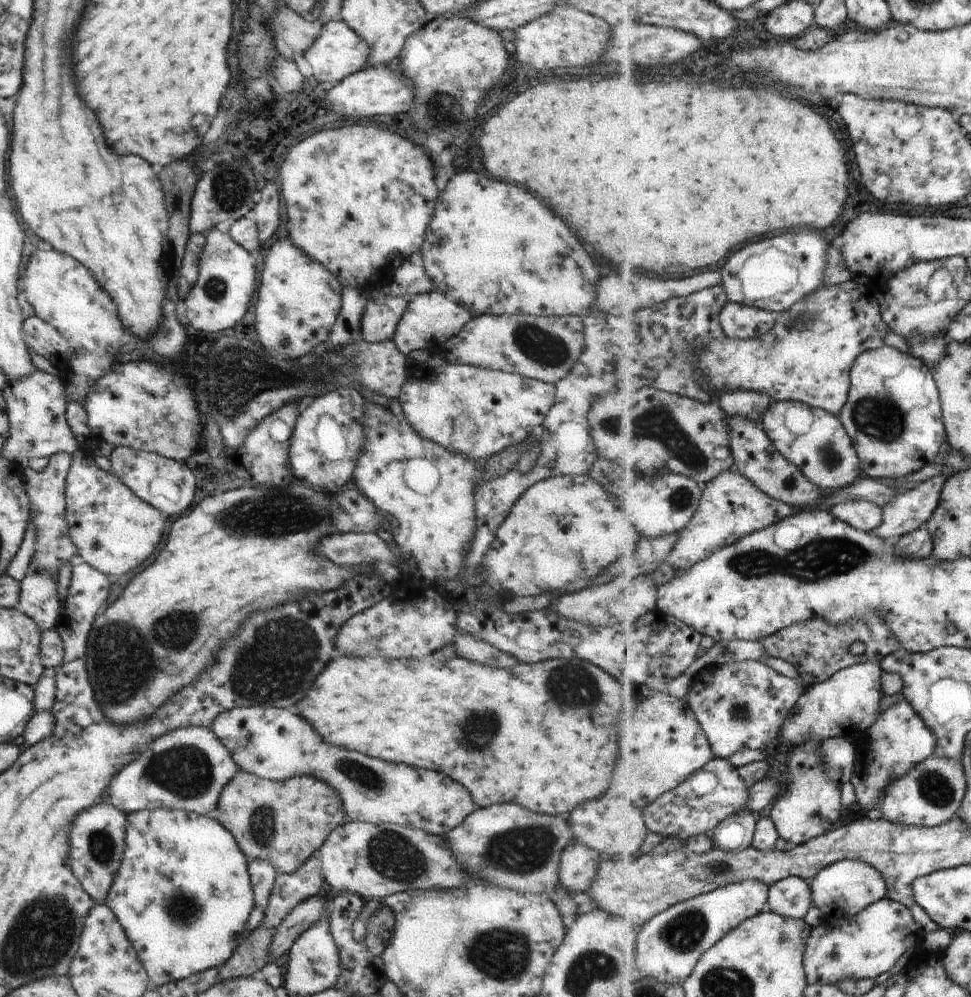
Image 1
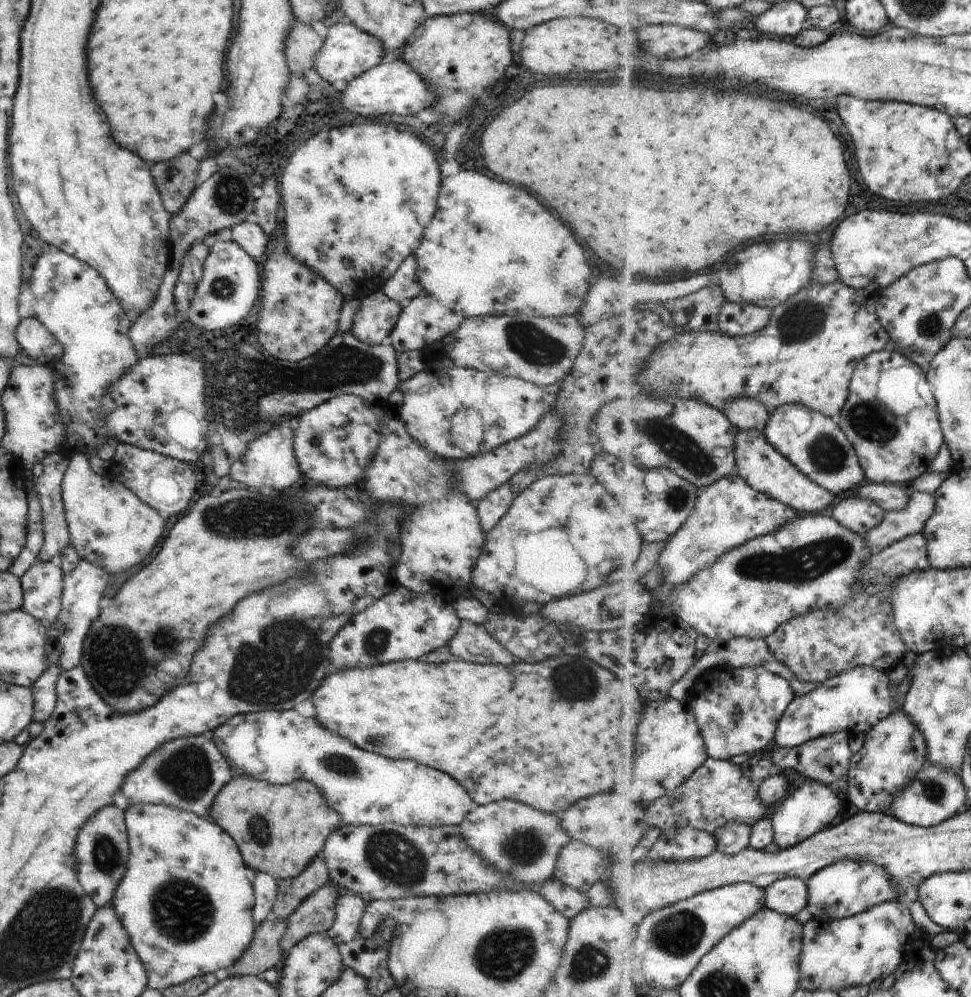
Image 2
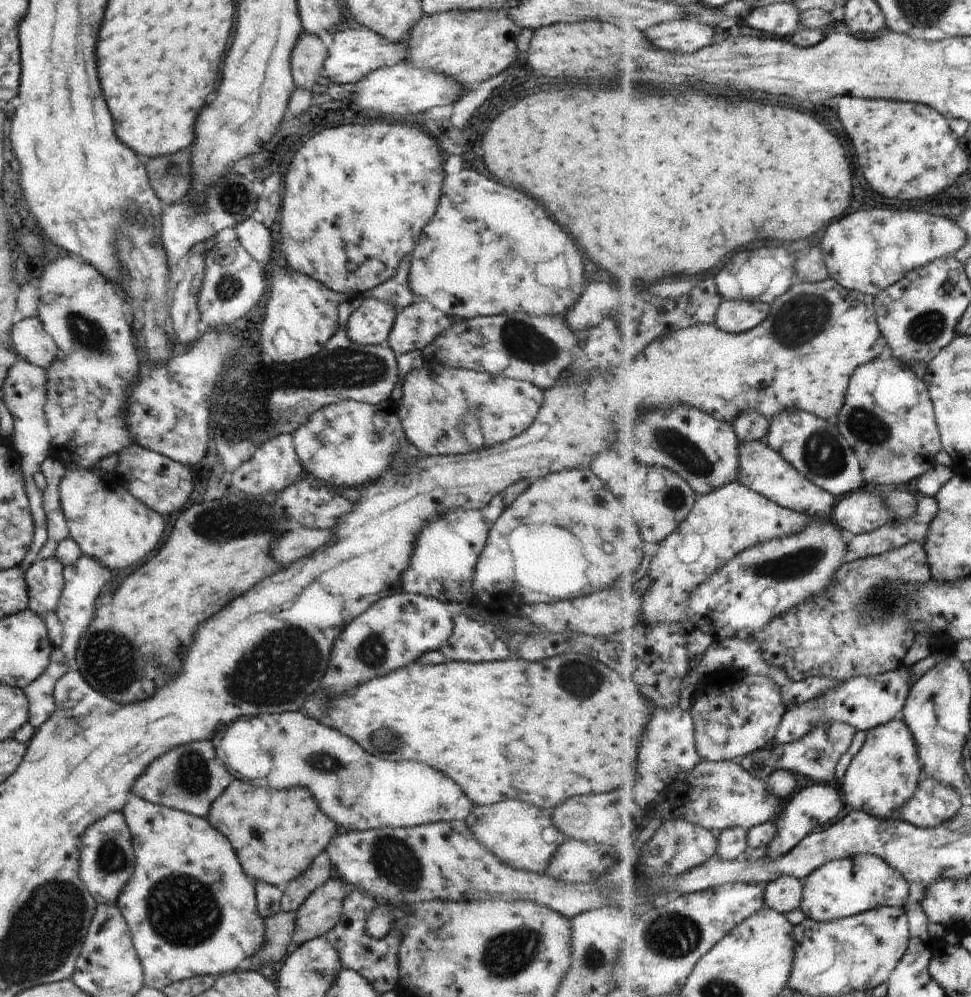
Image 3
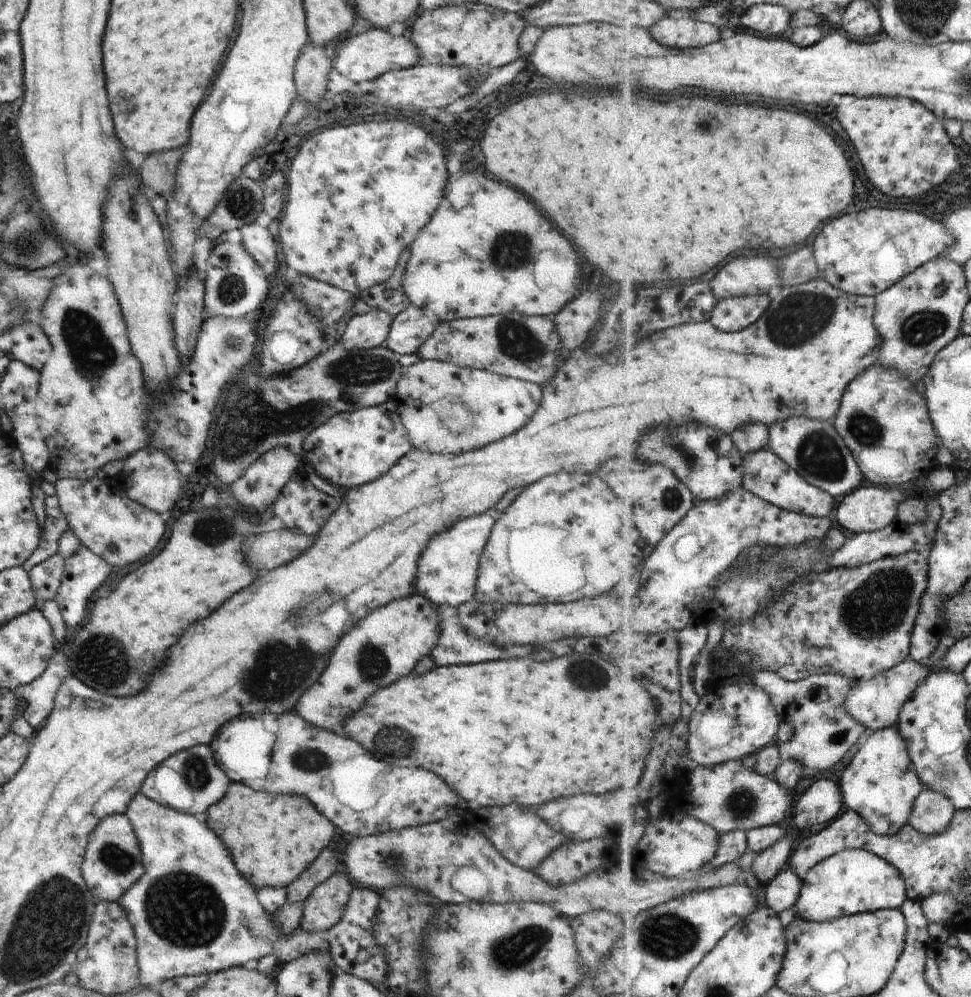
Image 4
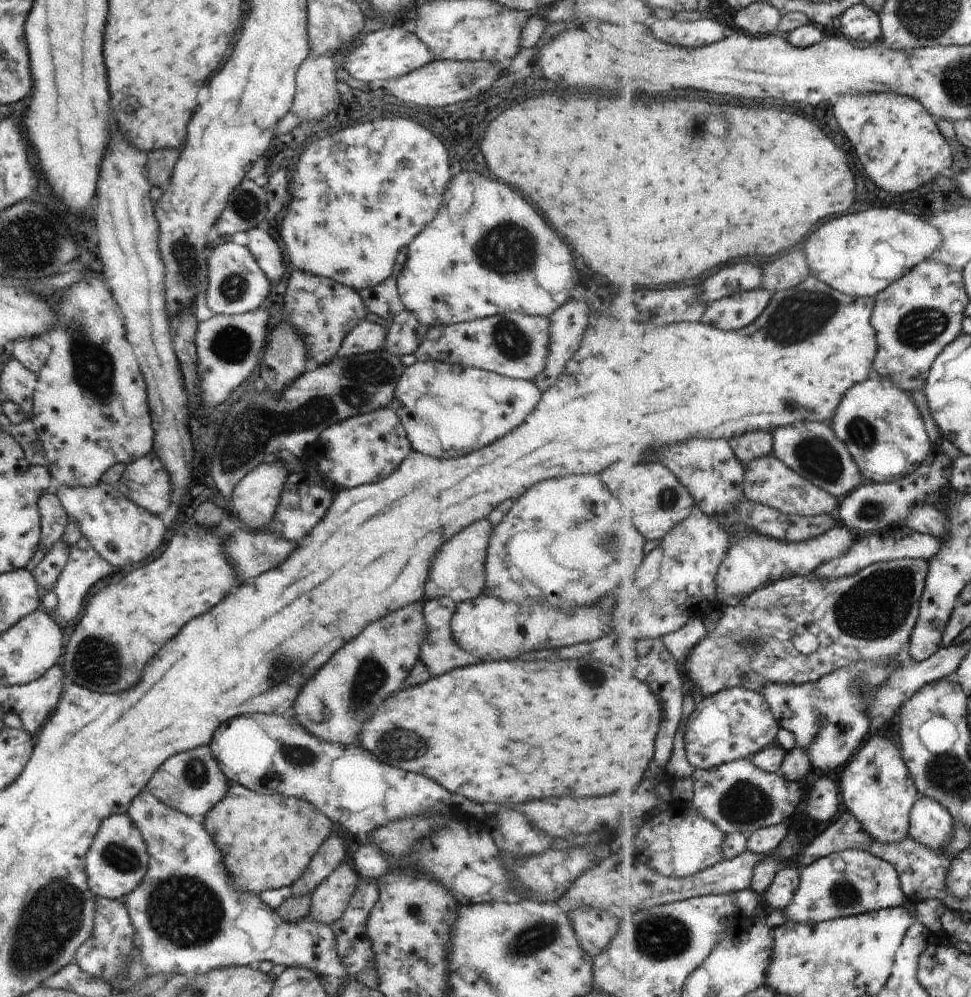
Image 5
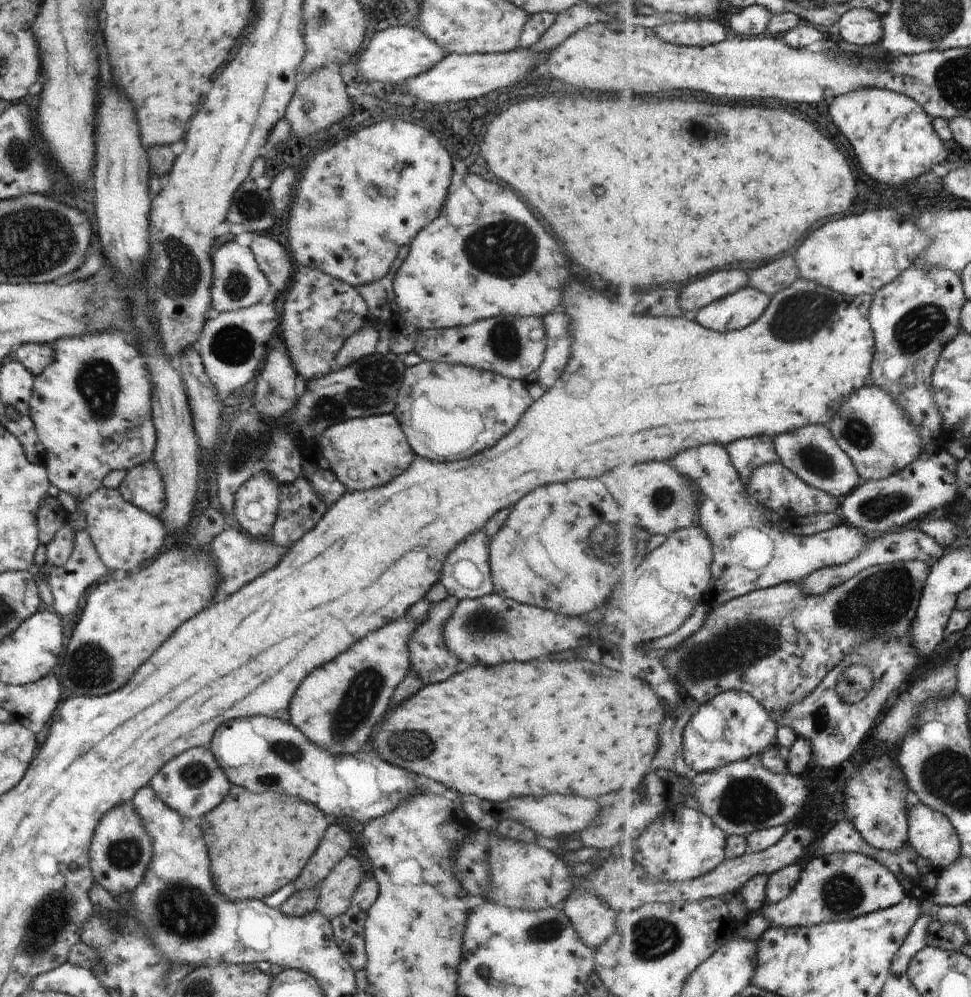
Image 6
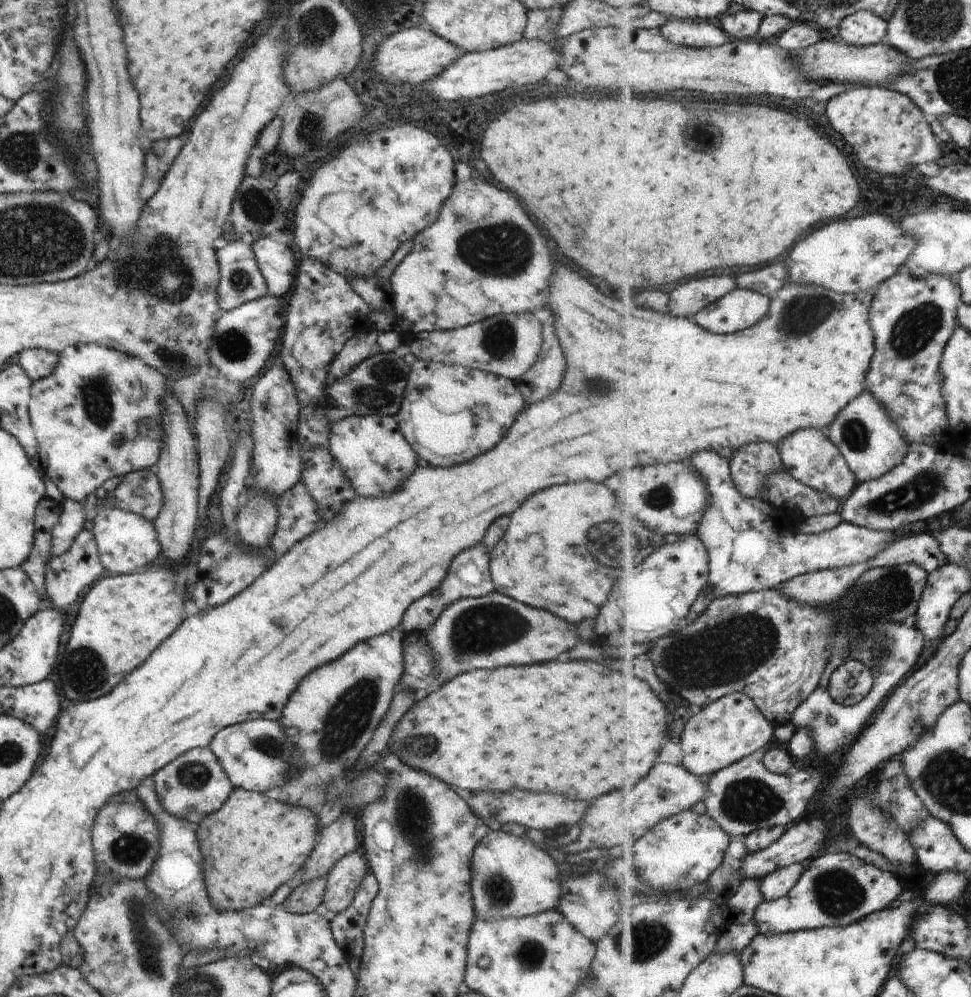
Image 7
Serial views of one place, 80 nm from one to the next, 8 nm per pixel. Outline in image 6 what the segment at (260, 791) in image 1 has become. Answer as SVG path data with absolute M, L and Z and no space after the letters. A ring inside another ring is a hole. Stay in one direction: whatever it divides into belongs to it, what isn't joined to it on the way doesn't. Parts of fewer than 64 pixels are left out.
M232 785L228 796L198 821L207 844L211 877L216 890L229 901L262 900L296 880L312 858L325 830L330 826L327 817L315 804L310 804L300 797L284 793L268 796L268 793L253 793L244 787Z

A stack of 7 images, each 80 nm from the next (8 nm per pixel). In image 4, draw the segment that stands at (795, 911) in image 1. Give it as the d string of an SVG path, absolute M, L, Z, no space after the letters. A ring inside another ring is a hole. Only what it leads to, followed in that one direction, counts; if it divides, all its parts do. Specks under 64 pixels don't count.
M793 868L781 872L763 890L763 900L776 912L790 910L796 906L803 892L803 878Z

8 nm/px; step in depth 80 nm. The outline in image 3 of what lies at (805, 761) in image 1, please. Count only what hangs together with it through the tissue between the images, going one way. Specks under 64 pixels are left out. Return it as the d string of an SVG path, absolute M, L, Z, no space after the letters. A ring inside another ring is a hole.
M807 787L802 789L793 800L789 802L784 812L780 814L780 818L776 821L779 834L768 848L767 856L764 858L767 858L768 861L777 861L788 853L791 853L794 851L794 848L798 847L799 844L806 839L806 836L808 836L812 830L834 822L834 820L840 816L842 808L844 808L844 802L842 802L842 794L838 792L838 787Z

